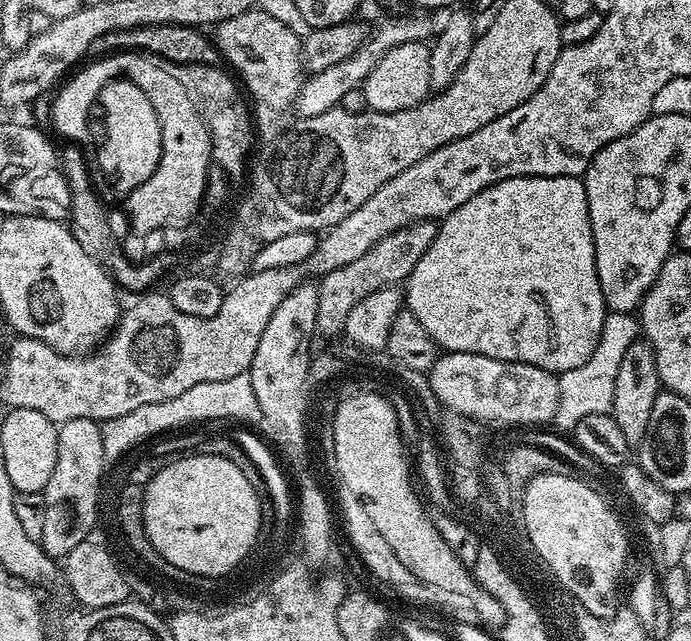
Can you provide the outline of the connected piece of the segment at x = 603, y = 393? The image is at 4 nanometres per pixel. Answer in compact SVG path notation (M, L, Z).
M608 312L604 317L602 334L594 354L577 366L574 370L559 373L560 397L554 421L555 427L574 430L582 418L589 414L611 413L614 402L614 382L618 379L618 366L622 366L622 358L626 350L638 339L638 320L630 312Z

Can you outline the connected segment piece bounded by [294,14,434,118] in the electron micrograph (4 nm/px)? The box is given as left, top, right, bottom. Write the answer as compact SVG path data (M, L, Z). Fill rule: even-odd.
M416 15L420 16L400 16L397 20L386 21L377 32L375 29L369 35L367 42L358 46L358 50L354 54L350 54L350 58L337 62L335 66L329 66L327 70L311 73L296 96L294 111L297 113L295 115L300 118L317 116L340 105L342 94L361 87L365 78L370 74L370 70L374 70L374 66L378 66L378 58L382 58L382 54L386 54L386 50L394 50L394 46L402 46L402 42L431 41L434 36L434 24L432 28L431 22L424 17L427 15Z

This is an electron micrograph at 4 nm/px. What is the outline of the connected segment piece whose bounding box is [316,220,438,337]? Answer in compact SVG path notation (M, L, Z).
M419 220L416 224L382 238L382 242L370 246L370 250L366 250L362 258L357 258L346 266L338 266L338 270L330 270L319 277L317 333L321 337L339 337L346 326L346 317L350 315L350 310L354 310L354 306L358 306L362 298L374 294L374 290L403 285L414 266L418 266L418 258L422 258L422 254L430 250L430 242L434 242L437 227L437 221Z

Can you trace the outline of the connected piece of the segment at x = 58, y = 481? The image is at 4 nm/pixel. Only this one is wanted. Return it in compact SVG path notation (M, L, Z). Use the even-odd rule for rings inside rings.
M70 418L70 422L59 425L58 462L54 462L54 474L50 474L50 482L44 487L46 498L46 519L42 522L42 538L40 545L44 547L47 556L62 558L74 550L84 540L93 535L96 528L96 507L100 504L100 479L104 476L106 461L102 450L102 424L99 420L90 418Z

